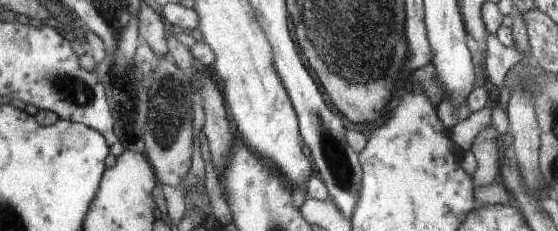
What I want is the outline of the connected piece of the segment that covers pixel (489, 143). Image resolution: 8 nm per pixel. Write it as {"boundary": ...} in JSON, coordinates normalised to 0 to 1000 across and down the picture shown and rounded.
{"boundary":[[[866,563],[844,623],[844,658],[855,693],[855,732],[846,753],[851,805],[880,805],[894,779],[896,675],[891,623],[896,597],[882,563]]]}

